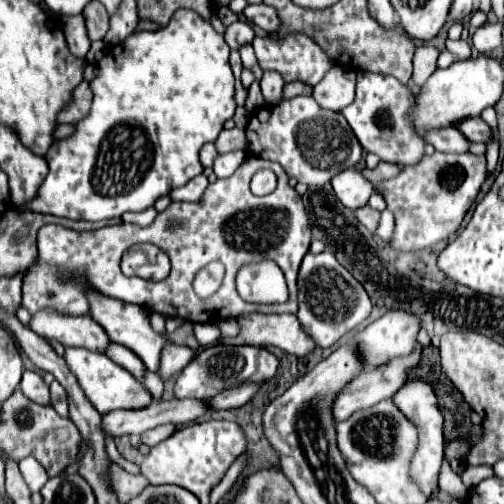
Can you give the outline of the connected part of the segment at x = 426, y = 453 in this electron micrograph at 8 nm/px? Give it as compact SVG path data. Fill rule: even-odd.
M409 381L395 393L393 403L419 431L419 443L417 443L417 451L409 465L409 477L419 485L425 497L433 497L437 491L437 475L439 475L441 461L443 461L443 415L437 407L437 397L429 383Z

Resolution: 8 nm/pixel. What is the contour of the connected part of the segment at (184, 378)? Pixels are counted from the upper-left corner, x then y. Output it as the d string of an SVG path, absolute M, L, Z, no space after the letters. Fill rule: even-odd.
M219 343L219 345L211 345L207 349L203 349L183 371L181 375L177 377L177 383L175 383L175 397L177 399L185 399L185 397L191 397L191 399L201 399L201 401L207 401L211 399L213 395L225 391L225 389L231 389L231 387L237 387L245 381L267 381L275 375L277 371L277 357L265 349L265 347L253 347L253 345L225 345L225 343Z

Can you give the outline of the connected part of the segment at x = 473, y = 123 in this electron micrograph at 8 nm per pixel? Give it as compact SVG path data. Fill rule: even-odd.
M481 117L475 119L465 119L461 123L457 123L457 129L465 135L465 139L469 141L477 141L477 143L487 143L491 139L491 131L485 125L485 121Z

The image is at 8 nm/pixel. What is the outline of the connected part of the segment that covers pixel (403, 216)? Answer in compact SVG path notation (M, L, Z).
M439 153L425 155L417 165L407 165L397 177L375 185L395 215L395 231L389 241L393 251L415 253L449 239L461 227L461 221L473 205L481 185L487 179L485 155L471 153Z

